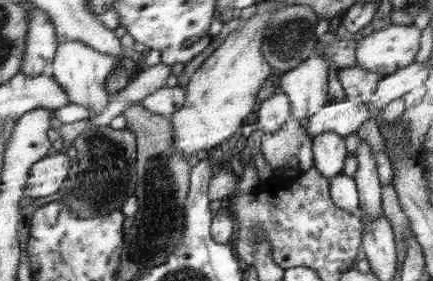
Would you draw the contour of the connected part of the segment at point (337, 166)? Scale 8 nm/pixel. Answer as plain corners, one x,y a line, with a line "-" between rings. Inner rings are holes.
323,132
312,137
313,164
329,180
343,174
347,152
345,137
335,132

